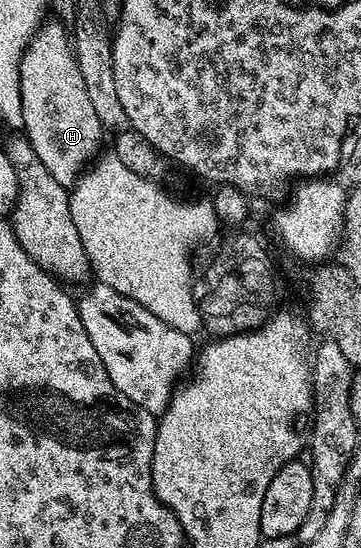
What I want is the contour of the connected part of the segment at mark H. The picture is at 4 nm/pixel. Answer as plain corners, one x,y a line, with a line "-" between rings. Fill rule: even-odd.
51,19
37,29
20,60
19,124
24,125
23,136
34,147
40,162
62,183
75,182
81,170
101,152
100,140
106,136
90,103
86,79
78,71
69,30

